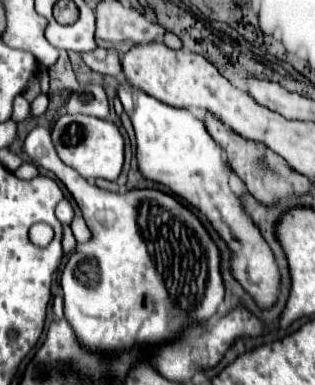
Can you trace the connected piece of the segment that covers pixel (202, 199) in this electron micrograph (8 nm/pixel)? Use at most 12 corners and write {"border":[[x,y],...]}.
{"border":[[135,92],[137,168],[197,208],[261,310],[275,256],[205,124]]}

